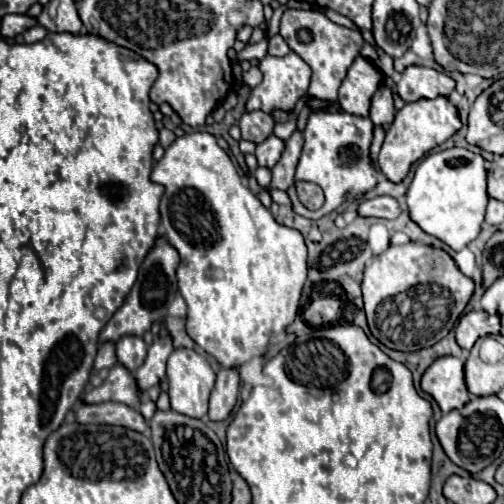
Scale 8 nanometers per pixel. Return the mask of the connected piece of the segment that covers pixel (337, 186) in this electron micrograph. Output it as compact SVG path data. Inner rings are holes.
M312 112L304 130L304 148L302 156L296 166L296 180L314 182L324 190L326 202L320 210L306 210L300 204L296 190L288 190L292 200L292 210L304 218L320 218L336 210L344 200L352 200L358 194L366 194L378 182L378 166L370 158L370 144L372 144L372 130L374 124L370 118L354 116L348 112Z

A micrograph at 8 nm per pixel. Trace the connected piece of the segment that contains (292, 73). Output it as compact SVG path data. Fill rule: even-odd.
M290 52L282 58L276 58L276 56L264 56L258 64L258 68L262 70L264 74L264 80L260 86L256 86L252 90L252 96L248 98L246 102L246 110L262 110L262 112L272 112L272 108L282 108L282 110L292 110L294 104L306 94L308 90L308 84L310 84L310 66L300 58L296 56L296 52Z

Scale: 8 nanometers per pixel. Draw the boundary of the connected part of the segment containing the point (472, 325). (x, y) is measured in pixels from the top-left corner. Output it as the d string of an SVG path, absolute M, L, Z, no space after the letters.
M484 310L464 314L456 326L456 342L464 350L470 350L474 342L486 334L490 334L490 326L488 326L488 314Z

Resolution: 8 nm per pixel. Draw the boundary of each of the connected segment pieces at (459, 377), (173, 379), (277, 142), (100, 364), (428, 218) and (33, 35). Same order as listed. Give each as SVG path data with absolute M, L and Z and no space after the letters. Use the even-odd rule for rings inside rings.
M442 356L422 376L422 390L428 392L442 412L460 410L470 398L464 382L464 360L454 356Z
M176 348L166 364L166 376L168 376L168 384L170 384L170 406L172 410L192 416L192 418L202 418L208 412L208 398L210 392L214 388L214 380L216 380L216 372L210 366L210 362L198 354L196 350L190 348Z
M270 134L264 142L260 142L260 144L256 146L258 166L268 166L268 168L272 168L272 166L280 160L282 150L284 150L284 142L282 142L278 136Z
M102 342L100 348L98 348L98 356L96 356L94 368L96 368L96 370L112 368L116 362L118 362L118 360L116 360L116 344L114 344L114 342Z
M450 148L432 152L420 160L414 180L406 192L410 218L428 234L446 242L452 250L470 244L484 222L488 204L486 192L486 160L466 148Z
M34 26L34 28L30 28L30 30L26 30L24 34L22 34L22 40L24 42L28 42L28 44L32 44L32 42L38 42L38 40L42 40L44 36L48 34L48 30L44 28L44 26Z

